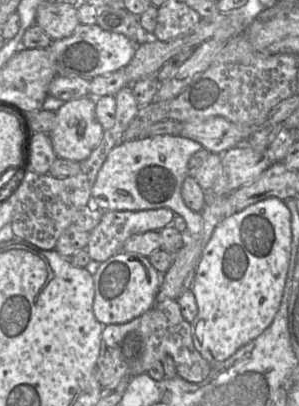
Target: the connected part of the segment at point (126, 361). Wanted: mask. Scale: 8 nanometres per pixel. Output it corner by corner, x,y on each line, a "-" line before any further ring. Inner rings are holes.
175,299
155,302
149,311
127,323
104,325
95,376
102,388
115,386
124,377
147,373
154,363
161,362
166,355
173,358
177,375
186,381
200,383
210,373
212,365
196,350
191,323
184,319

